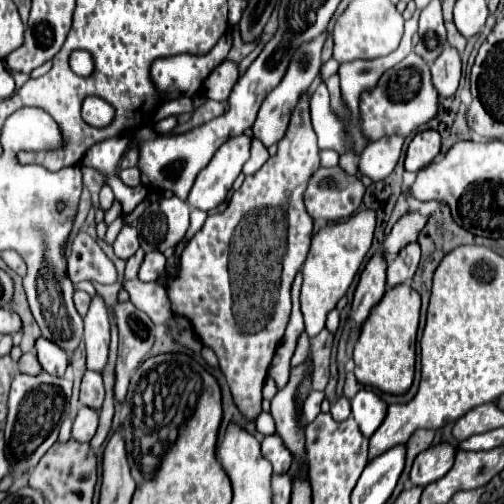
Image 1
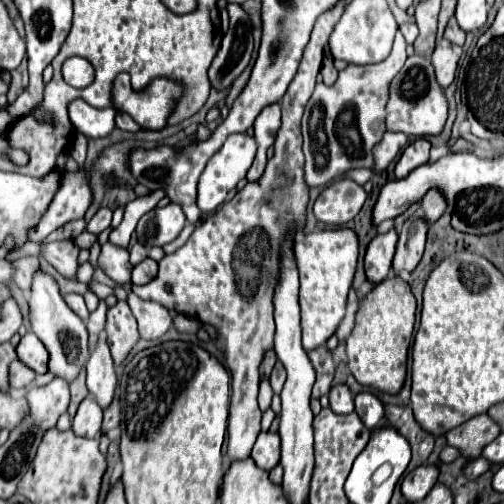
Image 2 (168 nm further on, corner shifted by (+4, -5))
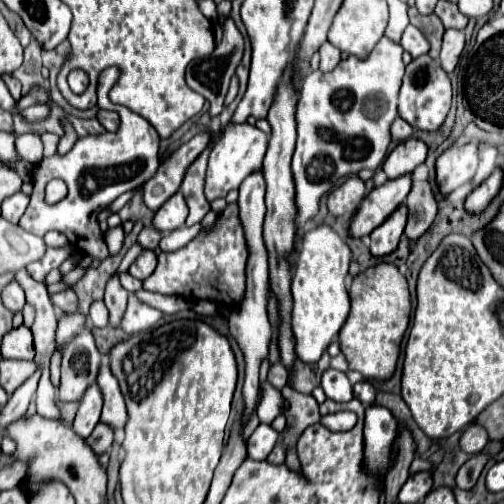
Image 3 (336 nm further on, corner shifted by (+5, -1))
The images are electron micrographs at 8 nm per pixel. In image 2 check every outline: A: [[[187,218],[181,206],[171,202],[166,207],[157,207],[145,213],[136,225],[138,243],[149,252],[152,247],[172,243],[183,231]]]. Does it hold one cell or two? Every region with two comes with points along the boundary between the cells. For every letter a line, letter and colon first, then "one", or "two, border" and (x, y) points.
A: one

